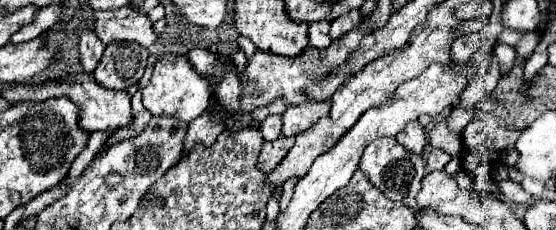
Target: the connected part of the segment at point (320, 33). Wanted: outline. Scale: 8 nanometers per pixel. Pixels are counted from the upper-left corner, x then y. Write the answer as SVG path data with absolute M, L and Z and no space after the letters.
M321 20L315 24L309 24L309 46L313 48L327 48L331 44L329 40L329 22Z

